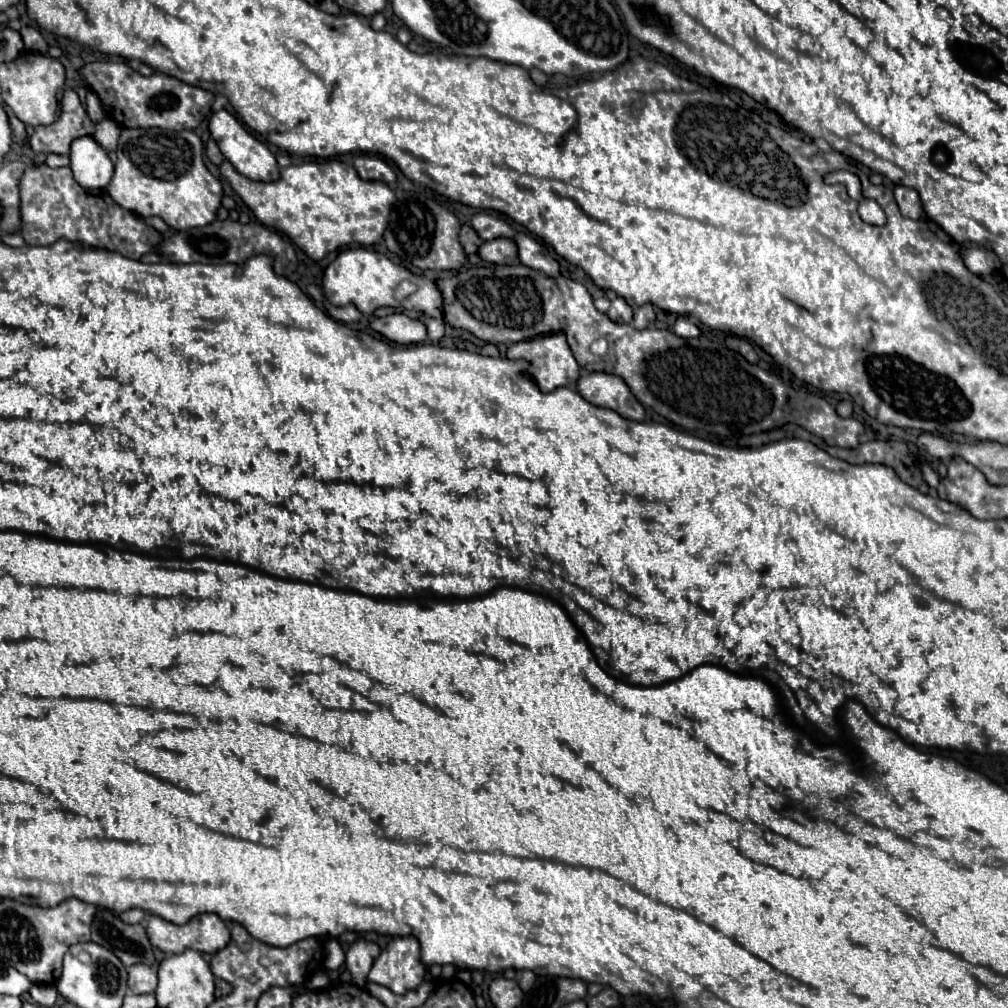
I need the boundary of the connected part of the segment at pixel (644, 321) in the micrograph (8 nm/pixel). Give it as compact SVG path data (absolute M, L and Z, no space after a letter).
M644 304L644 306L636 308L636 312L634 312L634 326L636 328L648 328L650 324L654 324L654 320L656 320L656 312L654 312L652 304Z

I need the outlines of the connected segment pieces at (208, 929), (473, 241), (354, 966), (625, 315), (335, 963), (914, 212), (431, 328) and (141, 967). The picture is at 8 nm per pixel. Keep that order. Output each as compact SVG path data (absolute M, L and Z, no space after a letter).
M216 914L194 916L184 926L152 916L146 932L150 942L168 954L180 954L184 950L216 954L230 940L228 926Z
M468 224L462 226L462 230L460 230L460 242L462 242L466 254L476 254L480 244L482 244L480 236L476 234L476 230L472 226L468 226Z
M358 940L350 946L350 950L346 952L346 968L352 974L352 980L358 986L366 986L366 976L372 968L372 962L376 960L376 956L380 954L378 944L374 942L366 942L366 940Z
M616 298L606 314L608 314L610 320L614 320L614 322L626 322L626 324L632 322L632 308L628 306L628 302L626 302L624 298Z
M330 940L330 942L326 944L326 960L324 960L326 968L328 968L328 970L336 970L342 962L344 962L344 952L342 952L338 940Z
M896 186L894 188L894 198L900 206L900 212L912 220L922 220L924 218L924 210L920 206L920 198L918 192L914 188L906 188L906 186Z
M426 318L426 328L428 328L428 338L432 342L438 342L444 336L444 320L442 318Z
M134 964L128 968L128 986L136 994L152 994L158 986L156 968L146 964Z

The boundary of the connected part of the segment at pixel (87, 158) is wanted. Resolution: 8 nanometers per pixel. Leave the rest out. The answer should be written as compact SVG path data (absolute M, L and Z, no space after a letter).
M80 136L72 142L70 168L82 188L104 188L114 172L108 152L92 136Z

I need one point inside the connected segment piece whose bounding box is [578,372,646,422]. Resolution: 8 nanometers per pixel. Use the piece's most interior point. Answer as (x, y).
(601, 389)

